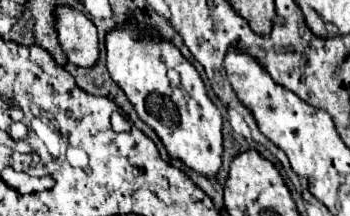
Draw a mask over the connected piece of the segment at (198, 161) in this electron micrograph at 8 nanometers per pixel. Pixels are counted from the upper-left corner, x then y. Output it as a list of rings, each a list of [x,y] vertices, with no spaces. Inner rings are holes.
[[[131,20],[131,24],[117,26],[107,34],[105,48],[111,78],[127,94],[137,116],[155,130],[171,158],[181,160],[185,166],[205,178],[217,176],[223,156],[221,114],[209,100],[201,76],[183,56],[179,56],[181,52],[171,42],[143,42],[135,36],[135,30],[143,28]],[[163,52],[177,52],[177,72],[181,72],[183,88],[169,84]]]

